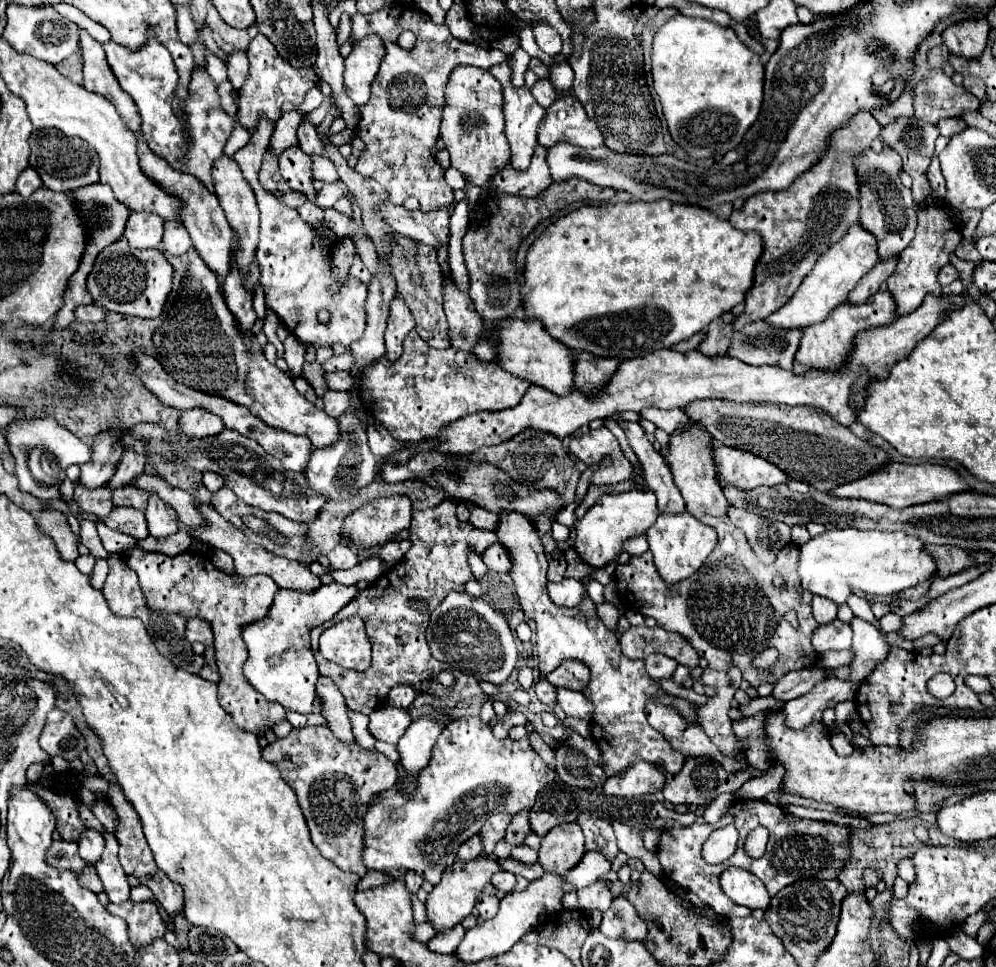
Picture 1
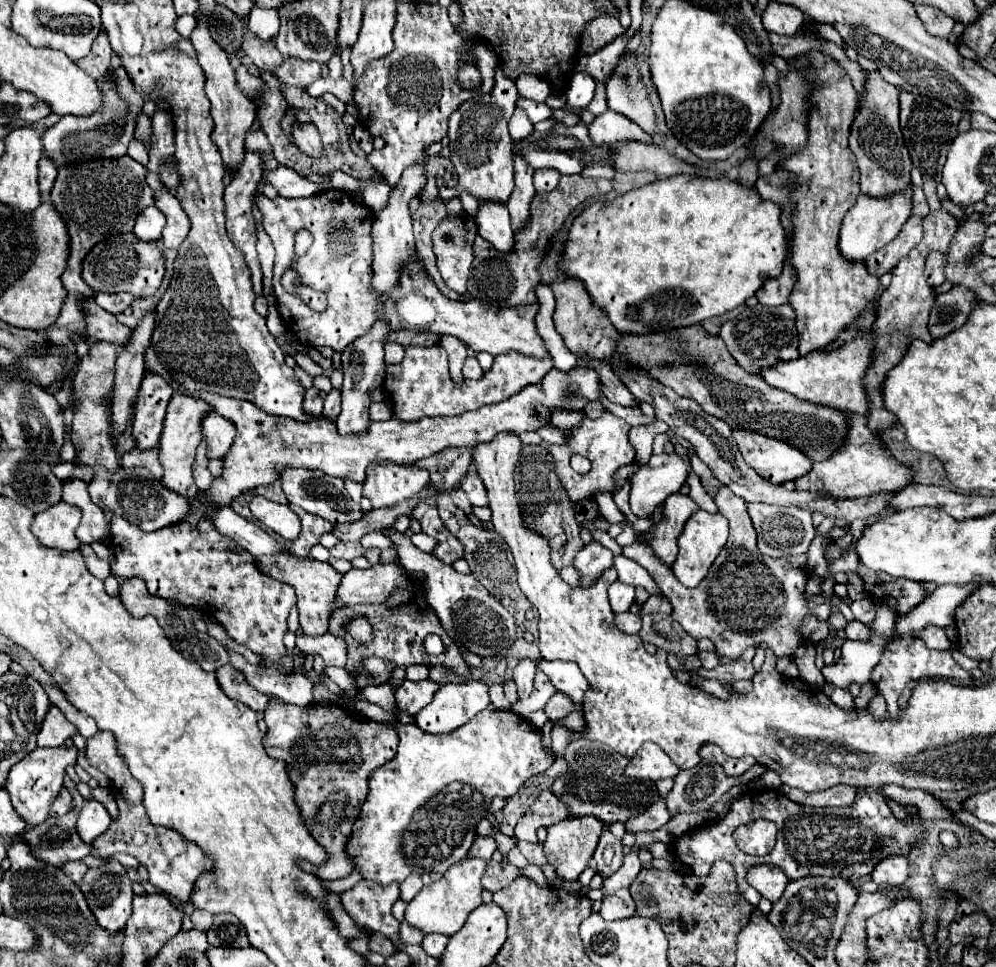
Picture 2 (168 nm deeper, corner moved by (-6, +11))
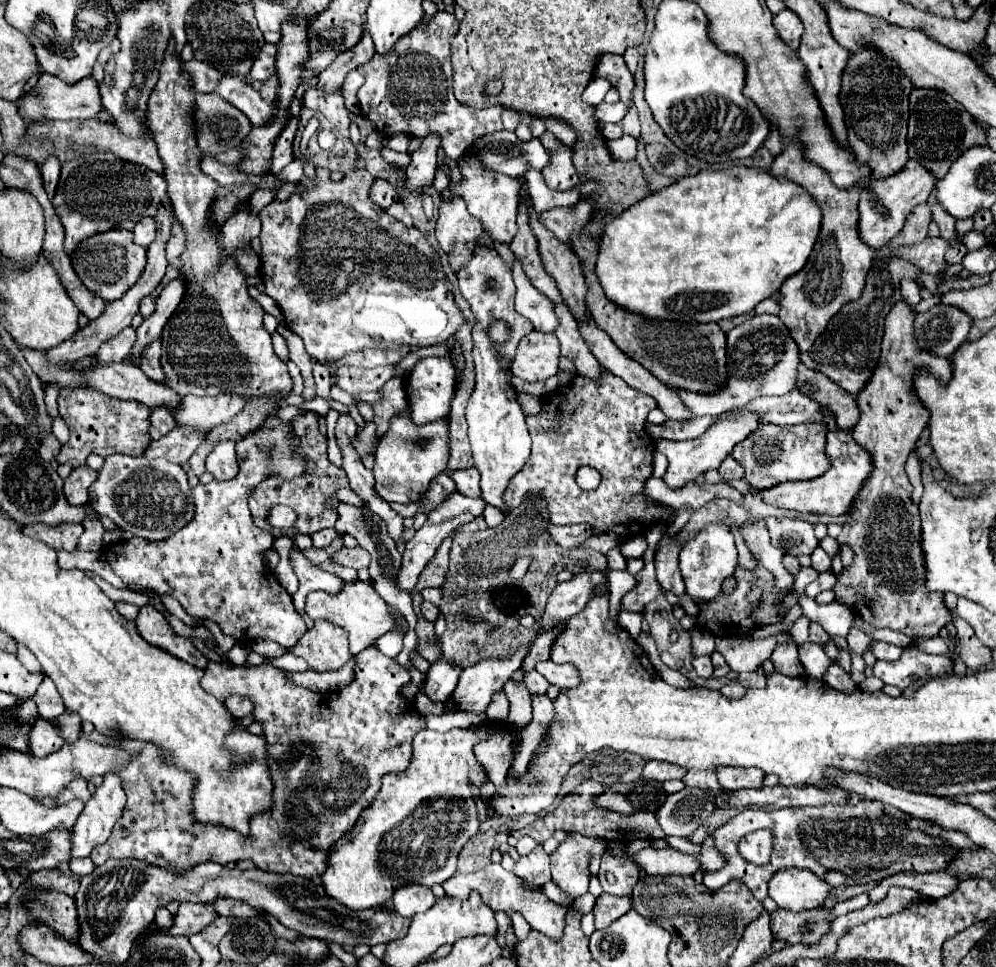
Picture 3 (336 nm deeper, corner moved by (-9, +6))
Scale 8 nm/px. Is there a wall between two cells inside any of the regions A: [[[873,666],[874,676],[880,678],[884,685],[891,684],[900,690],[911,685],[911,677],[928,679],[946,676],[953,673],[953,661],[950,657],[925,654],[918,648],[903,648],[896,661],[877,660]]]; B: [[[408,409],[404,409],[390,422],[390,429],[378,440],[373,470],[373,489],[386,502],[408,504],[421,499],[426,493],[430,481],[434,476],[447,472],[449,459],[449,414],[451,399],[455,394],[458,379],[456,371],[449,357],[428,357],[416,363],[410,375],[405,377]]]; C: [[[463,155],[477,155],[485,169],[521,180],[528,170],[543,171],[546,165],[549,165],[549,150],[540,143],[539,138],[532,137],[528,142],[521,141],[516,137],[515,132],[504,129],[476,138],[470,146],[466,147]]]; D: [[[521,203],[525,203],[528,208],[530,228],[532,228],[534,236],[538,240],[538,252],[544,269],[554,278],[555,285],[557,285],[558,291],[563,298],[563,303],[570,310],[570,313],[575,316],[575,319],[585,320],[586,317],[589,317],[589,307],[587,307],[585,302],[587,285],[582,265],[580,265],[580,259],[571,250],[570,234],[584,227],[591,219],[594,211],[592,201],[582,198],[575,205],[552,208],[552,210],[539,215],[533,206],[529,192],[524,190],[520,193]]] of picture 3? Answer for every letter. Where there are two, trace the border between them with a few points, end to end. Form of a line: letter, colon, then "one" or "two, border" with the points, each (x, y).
A: one
B: two, border (408, 409), (410, 419), (418, 425), (447, 418)
C: one
D: two, border (539, 215), (539, 220), (556, 237), (570, 247)

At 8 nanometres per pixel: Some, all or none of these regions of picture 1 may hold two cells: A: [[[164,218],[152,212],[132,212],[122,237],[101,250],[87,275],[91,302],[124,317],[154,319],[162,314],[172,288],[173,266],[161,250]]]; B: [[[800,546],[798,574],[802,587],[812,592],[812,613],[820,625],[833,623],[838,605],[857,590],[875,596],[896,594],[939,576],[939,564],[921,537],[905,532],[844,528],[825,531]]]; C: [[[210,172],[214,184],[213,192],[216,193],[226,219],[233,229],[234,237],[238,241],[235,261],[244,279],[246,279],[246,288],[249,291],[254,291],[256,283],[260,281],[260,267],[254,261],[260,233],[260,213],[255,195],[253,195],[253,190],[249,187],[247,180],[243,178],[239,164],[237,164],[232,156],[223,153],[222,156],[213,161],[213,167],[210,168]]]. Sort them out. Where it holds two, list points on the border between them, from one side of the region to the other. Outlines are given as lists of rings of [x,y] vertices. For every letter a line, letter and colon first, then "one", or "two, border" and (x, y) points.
A: two, border (122, 237), (126, 239), (126, 242), (131, 247), (138, 249), (148, 247), (160, 248)
B: two, border (813, 595), (821, 595), (838, 604)
C: one

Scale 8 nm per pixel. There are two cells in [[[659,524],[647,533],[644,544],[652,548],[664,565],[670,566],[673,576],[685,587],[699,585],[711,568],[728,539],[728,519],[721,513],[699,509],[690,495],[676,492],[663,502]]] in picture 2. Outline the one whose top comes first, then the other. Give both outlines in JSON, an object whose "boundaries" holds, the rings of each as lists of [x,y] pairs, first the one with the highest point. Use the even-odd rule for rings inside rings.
{"boundaries":[[[[676,492],[663,502],[659,524],[647,533],[644,544],[652,548],[664,565],[672,566],[678,553],[678,537],[687,520],[698,512],[699,506],[690,495]]],[[[698,509],[690,520],[686,521],[680,537],[678,537],[678,553],[674,564],[670,566],[673,576],[685,587],[699,585],[711,568],[719,552],[723,550],[728,539],[728,519],[721,513],[710,513]]]]}

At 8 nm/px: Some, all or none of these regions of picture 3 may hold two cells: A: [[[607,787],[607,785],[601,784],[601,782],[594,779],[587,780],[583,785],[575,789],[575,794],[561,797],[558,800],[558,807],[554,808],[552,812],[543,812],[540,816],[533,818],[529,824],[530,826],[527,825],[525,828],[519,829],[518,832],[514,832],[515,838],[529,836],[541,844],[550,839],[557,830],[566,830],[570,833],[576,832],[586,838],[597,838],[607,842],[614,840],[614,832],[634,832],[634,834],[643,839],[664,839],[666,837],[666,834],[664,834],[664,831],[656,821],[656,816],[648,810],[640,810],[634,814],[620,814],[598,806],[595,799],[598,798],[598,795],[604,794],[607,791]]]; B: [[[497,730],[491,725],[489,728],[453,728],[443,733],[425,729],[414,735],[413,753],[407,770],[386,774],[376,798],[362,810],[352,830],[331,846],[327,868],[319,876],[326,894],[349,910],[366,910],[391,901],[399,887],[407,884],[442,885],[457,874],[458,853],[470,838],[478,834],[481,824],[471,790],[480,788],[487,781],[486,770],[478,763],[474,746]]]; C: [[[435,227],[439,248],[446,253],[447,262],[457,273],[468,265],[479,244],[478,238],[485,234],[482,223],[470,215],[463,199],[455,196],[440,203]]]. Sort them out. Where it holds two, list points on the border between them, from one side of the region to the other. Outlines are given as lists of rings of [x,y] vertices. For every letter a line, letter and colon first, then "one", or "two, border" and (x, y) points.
A: one
B: one
C: one

